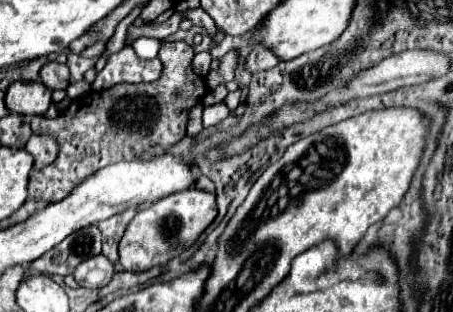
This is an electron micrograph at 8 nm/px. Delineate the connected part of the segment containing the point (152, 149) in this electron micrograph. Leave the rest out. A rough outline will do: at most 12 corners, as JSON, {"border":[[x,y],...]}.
{"border":[[185,41],[155,83],[73,99],[33,135],[59,145],[29,197],[59,201],[93,171],[161,155],[207,93]]}

